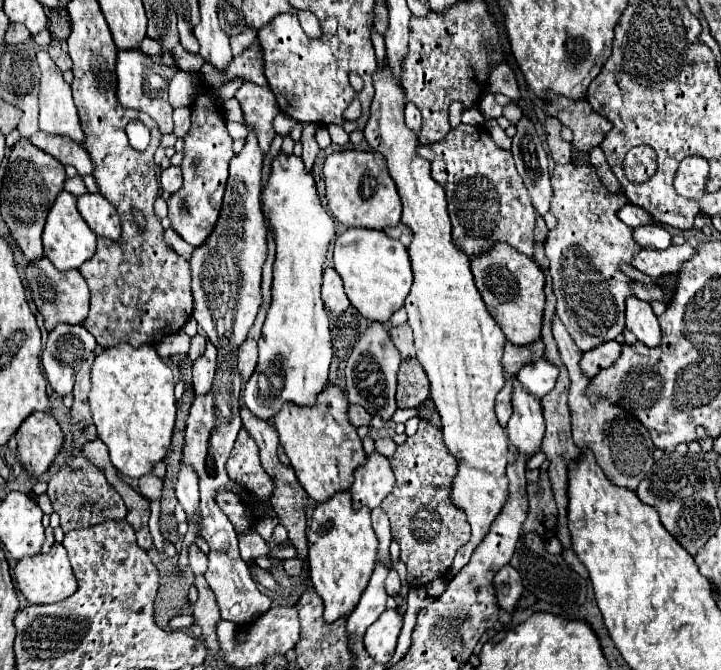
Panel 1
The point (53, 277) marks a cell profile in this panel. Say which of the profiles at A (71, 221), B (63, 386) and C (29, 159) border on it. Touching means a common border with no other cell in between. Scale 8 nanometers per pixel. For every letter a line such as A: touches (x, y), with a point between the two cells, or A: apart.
A: touches (59, 268)
B: touches (67, 323)
C: touches (37, 260)

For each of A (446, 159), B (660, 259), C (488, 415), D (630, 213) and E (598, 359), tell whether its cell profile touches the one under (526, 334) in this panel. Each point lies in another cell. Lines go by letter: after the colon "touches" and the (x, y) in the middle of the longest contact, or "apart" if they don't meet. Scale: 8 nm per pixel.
A: touches (509, 245)
B: apart
C: touches (484, 301)
D: apart
E: apart

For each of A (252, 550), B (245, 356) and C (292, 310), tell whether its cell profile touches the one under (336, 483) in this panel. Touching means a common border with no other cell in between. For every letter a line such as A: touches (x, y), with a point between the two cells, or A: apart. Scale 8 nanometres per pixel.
A: apart
B: apart
C: touches (299, 405)

